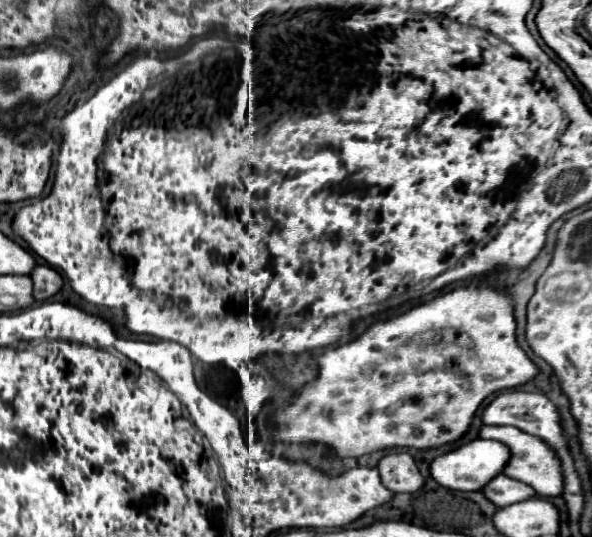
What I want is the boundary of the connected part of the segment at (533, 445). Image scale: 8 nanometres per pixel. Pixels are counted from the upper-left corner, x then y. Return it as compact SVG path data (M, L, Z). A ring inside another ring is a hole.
M483 425L481 433L483 439L497 439L505 443L511 449L511 461L507 463L505 473L517 481L523 481L531 485L537 495L543 497L559 497L563 495L563 471L561 471L561 461L559 457L551 451L551 447L541 441L535 435L529 435L525 431L519 431L517 427L493 427L493 425Z

